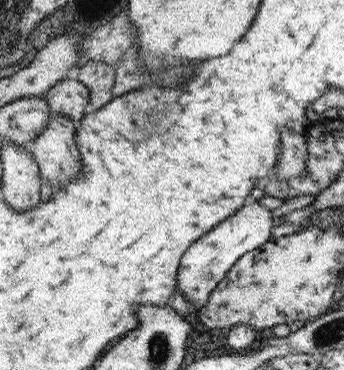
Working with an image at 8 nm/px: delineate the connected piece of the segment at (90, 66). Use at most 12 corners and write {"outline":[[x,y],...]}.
{"outline":[[92,61],[79,68],[78,80],[90,89],[86,112],[112,98],[115,66]]}

